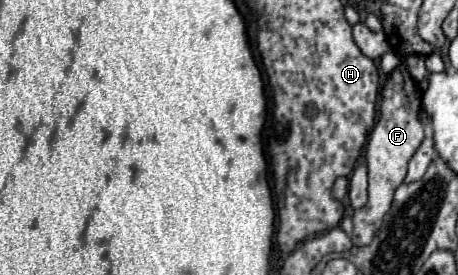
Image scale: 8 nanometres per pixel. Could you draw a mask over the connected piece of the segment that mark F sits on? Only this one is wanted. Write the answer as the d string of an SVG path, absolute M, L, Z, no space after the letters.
M399 65L387 85L383 87L383 101L381 101L381 117L373 127L367 143L367 167L369 167L369 201L363 209L353 213L353 245L369 245L373 241L375 231L381 227L385 213L391 207L395 189L403 183L407 175L407 163L419 149L425 129L419 121L419 107L421 107L421 89L407 73L405 65Z

